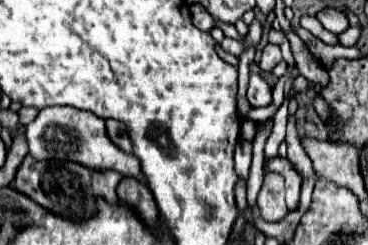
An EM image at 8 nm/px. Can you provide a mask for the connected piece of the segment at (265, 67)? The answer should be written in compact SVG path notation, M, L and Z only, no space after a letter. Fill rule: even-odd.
M268 43L268 45L264 47L262 57L260 57L260 69L262 69L264 73L270 73L280 61L282 61L280 45L276 45L276 43Z

